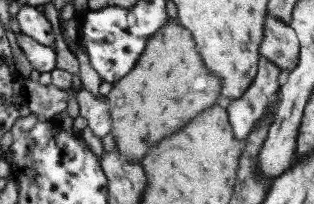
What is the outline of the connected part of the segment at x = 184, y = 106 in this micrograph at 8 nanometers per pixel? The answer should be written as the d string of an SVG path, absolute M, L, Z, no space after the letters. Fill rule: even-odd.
M168 17L165 24L147 40L146 47L139 55L134 67L124 77L111 84L105 96L111 117L110 133L114 138L118 153L129 162L139 163L146 150L159 139L180 129L188 119L192 119L198 111L216 105L216 97L221 90L218 76L208 75L202 65L202 59L195 48L195 43L188 31L178 22Z

